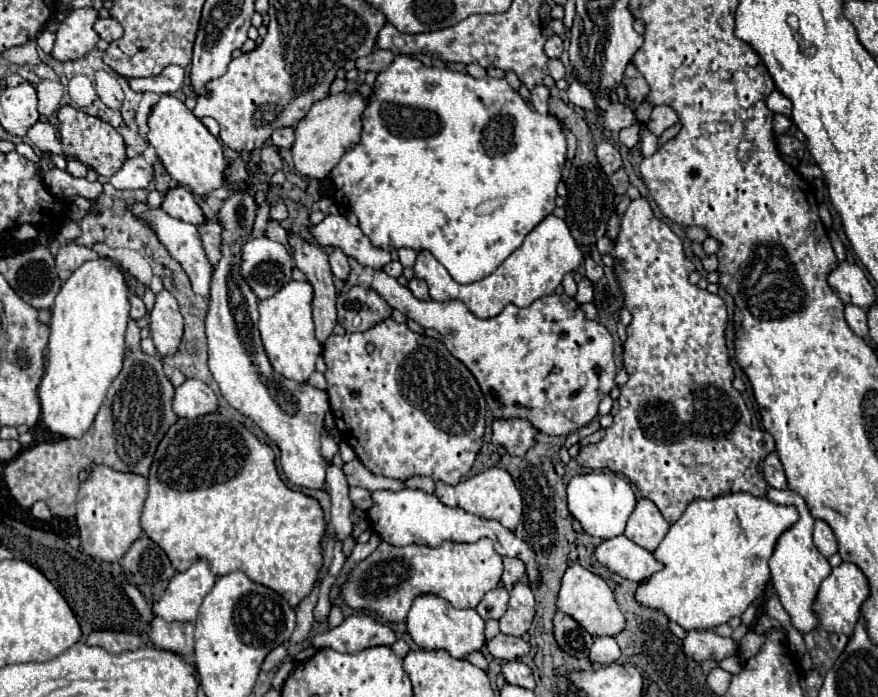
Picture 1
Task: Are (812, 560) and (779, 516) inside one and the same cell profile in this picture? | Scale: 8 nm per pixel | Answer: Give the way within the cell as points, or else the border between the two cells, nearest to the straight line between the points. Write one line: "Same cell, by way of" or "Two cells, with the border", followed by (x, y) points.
Two cells, with the border (766, 496), (769, 501), (779, 505), (794, 505), (799, 510), (800, 515), (799, 521), (779, 537), (775, 545), (775, 552), (769, 561), (770, 570)

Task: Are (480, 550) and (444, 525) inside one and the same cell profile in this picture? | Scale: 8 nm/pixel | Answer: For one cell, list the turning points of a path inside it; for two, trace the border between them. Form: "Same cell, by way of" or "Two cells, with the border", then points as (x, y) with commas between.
Two cells, with the border (382, 540), (395, 547), (404, 547), (412, 544), (438, 547), (443, 541), (475, 543), (479, 539), (489, 538), (494, 541), (495, 551), (502, 556)

